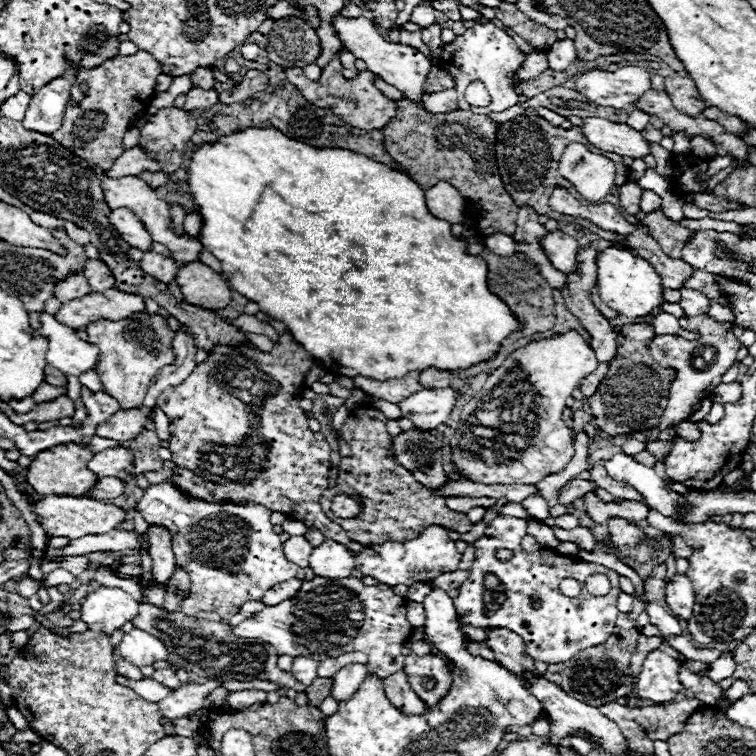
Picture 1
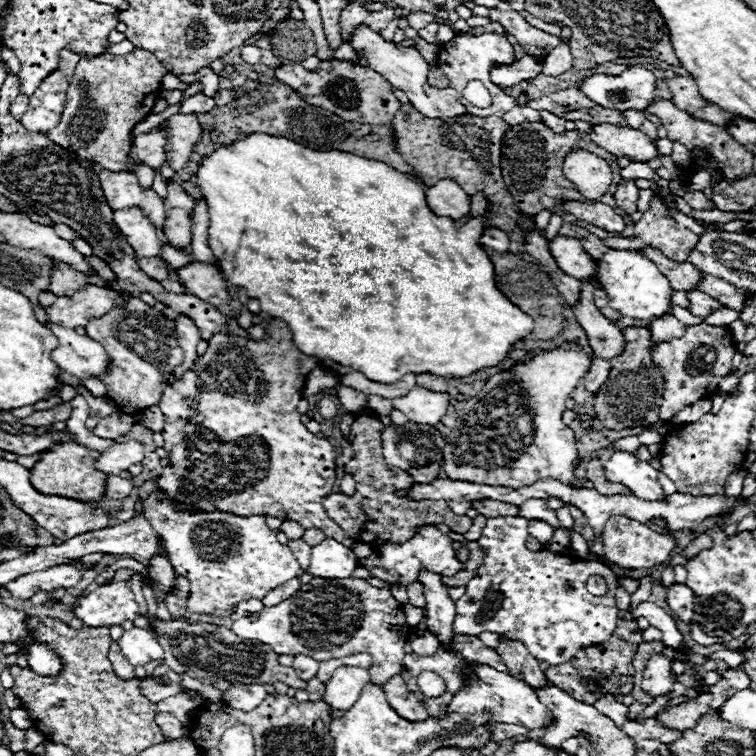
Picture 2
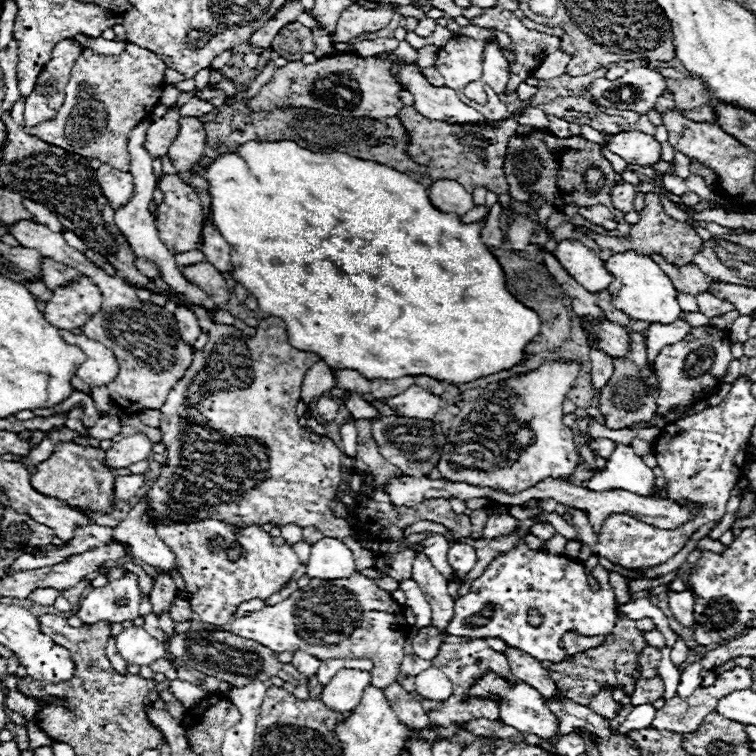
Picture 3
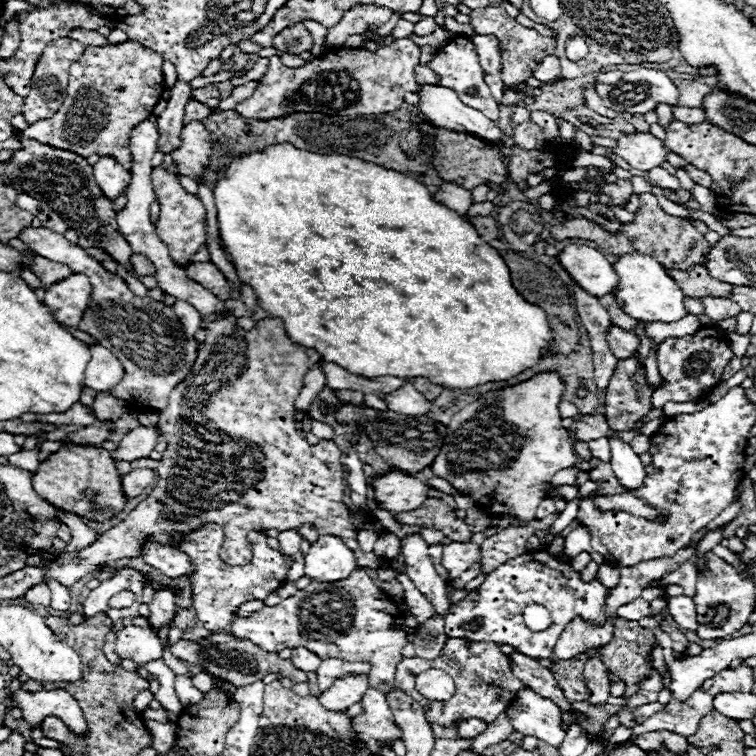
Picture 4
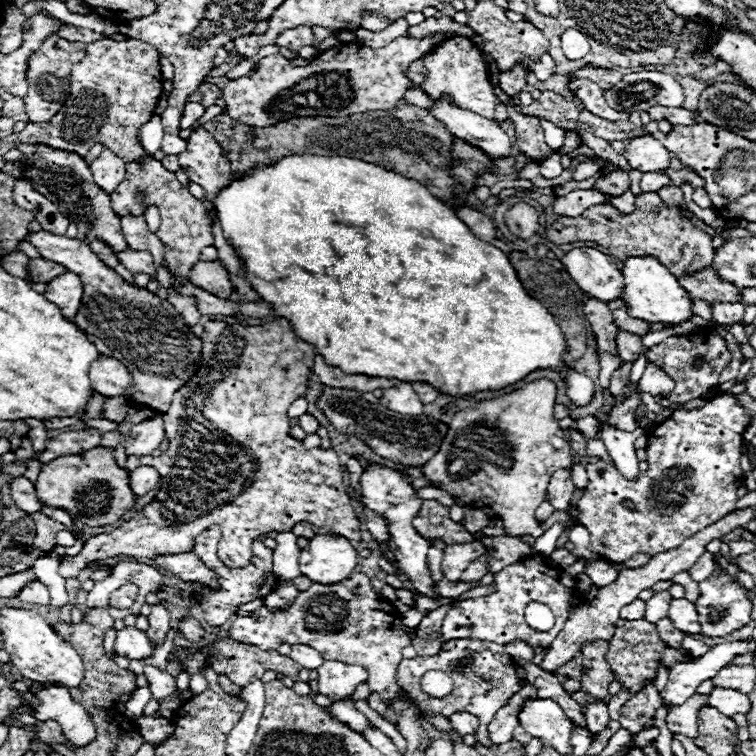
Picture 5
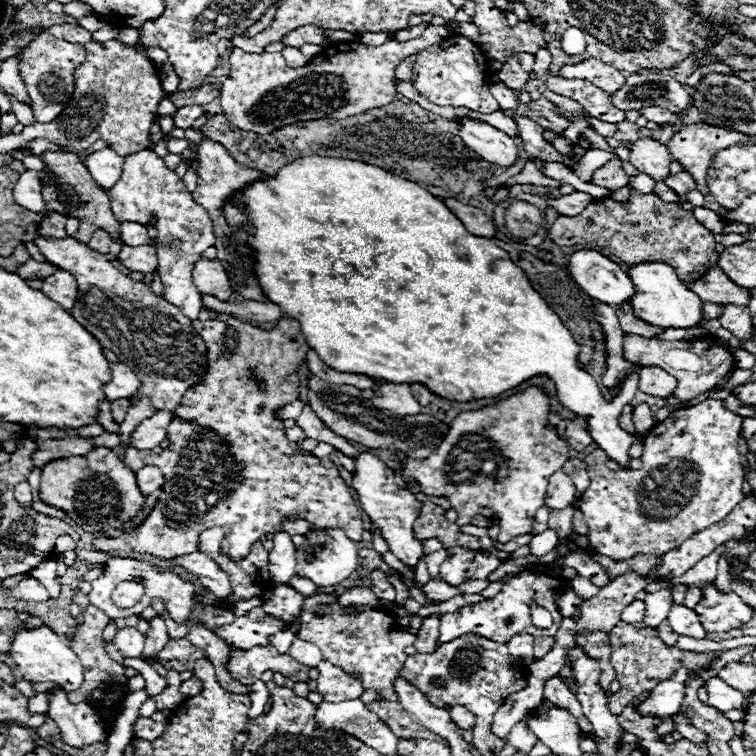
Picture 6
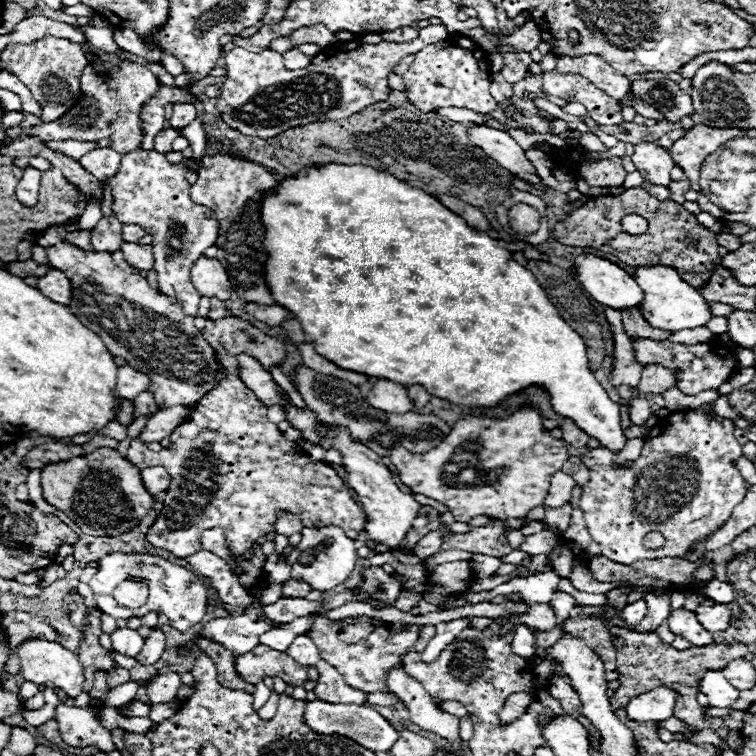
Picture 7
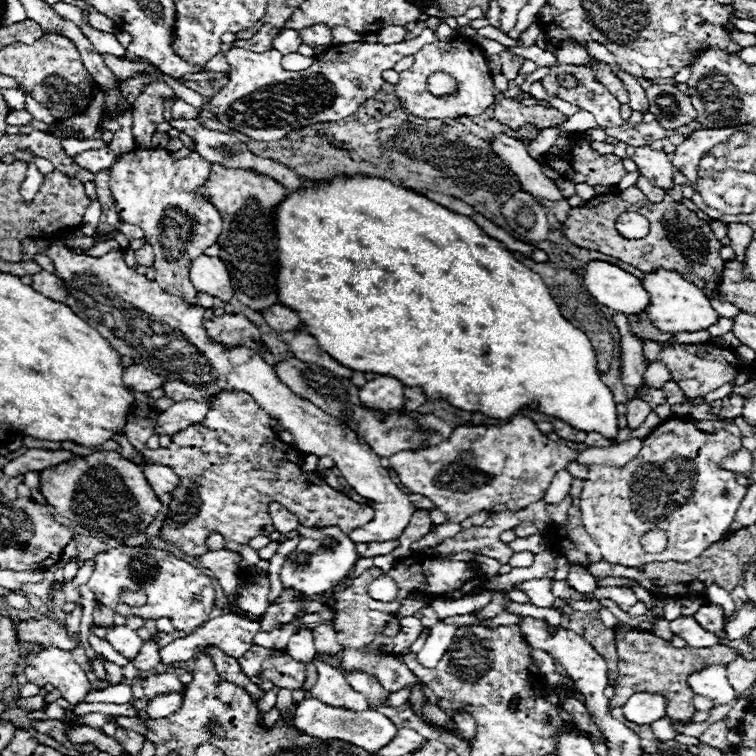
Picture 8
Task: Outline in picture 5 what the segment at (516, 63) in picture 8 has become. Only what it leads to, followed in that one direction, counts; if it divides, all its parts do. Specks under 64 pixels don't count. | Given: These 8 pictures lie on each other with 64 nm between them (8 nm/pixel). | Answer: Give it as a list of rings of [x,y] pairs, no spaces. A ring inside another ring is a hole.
[[[516,68],[512,72],[500,72],[500,88],[504,94],[520,94],[526,86],[526,68]]]

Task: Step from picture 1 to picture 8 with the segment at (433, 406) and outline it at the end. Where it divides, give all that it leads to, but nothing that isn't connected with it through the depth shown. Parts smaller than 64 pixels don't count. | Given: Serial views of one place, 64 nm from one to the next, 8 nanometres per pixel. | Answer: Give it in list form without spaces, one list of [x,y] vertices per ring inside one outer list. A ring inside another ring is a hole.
[[[376,376],[370,380],[364,388],[360,388],[360,398],[370,408],[404,412],[404,386],[390,376]]]

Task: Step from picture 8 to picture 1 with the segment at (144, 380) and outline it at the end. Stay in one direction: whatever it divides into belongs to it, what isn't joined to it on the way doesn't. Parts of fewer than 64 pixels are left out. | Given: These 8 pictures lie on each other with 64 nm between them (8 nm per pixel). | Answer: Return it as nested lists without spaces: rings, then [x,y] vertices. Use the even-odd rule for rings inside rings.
[[[40,314],[40,334],[48,340],[46,362],[64,374],[80,376],[86,370],[92,370],[98,348],[90,342],[80,340],[72,328],[60,324],[52,314]]]

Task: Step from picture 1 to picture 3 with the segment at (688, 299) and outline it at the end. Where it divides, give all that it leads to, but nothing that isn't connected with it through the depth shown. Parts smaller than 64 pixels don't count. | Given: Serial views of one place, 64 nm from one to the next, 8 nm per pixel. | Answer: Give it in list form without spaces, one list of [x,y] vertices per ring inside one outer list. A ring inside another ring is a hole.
[[[702,292],[702,294],[696,294],[694,296],[696,302],[698,302],[698,312],[708,316],[708,318],[714,318],[714,316],[720,316],[720,314],[726,314],[730,310],[734,310],[734,306],[726,300],[720,300],[708,292]]]

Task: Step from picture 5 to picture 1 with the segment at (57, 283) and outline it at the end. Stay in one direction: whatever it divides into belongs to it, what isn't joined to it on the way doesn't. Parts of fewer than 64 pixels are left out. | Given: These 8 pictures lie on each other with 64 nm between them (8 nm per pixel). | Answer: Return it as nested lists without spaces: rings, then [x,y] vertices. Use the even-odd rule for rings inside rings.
[[[110,288],[104,294],[86,294],[84,298],[62,304],[60,312],[56,314],[56,320],[70,328],[84,328],[94,320],[126,320],[140,312],[146,312],[142,296]]]

